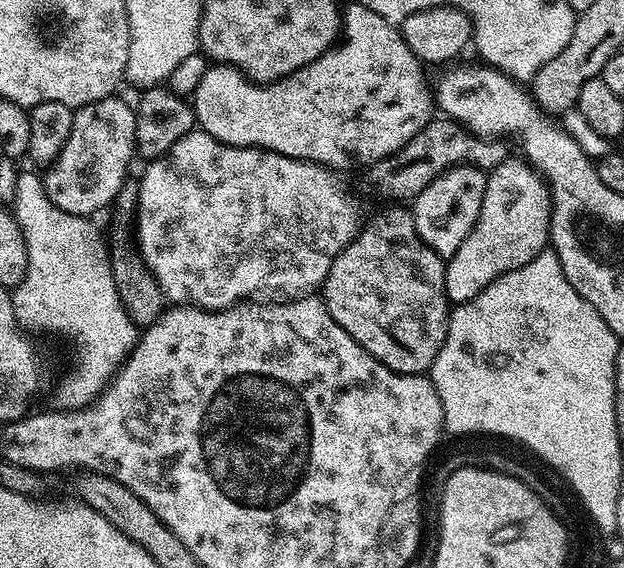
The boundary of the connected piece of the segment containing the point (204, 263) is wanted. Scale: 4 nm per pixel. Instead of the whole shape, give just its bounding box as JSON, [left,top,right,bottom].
[136,129,360,311]

